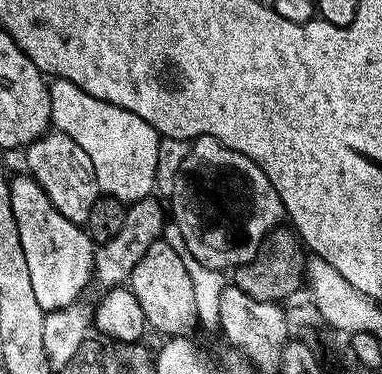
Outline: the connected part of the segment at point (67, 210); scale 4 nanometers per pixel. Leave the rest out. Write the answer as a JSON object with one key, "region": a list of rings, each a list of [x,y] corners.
{"region":[[[52,129],[28,144],[23,155],[28,162],[27,174],[36,179],[38,185],[42,185],[54,209],[58,209],[58,213],[62,213],[62,217],[66,217],[71,223],[87,224],[90,209],[94,209],[94,201],[101,198],[102,192],[96,183],[91,159],[81,145],[78,145],[66,132]]]}

